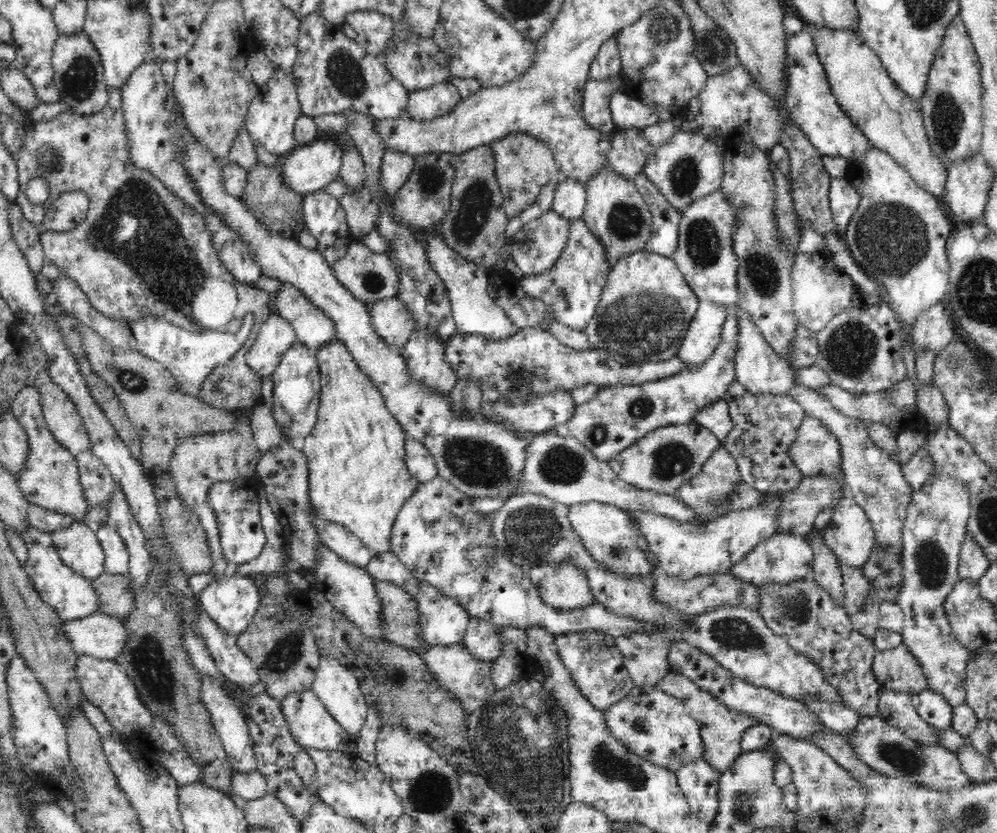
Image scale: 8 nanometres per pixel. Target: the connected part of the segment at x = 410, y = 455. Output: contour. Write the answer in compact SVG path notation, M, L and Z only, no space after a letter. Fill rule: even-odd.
M409 435L405 436L404 462L409 475L418 483L429 482L438 476L436 461L426 445Z

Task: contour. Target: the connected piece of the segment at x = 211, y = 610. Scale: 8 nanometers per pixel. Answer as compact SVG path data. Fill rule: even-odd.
M223 575L212 580L206 588L203 588L202 592L198 594L198 599L201 608L210 615L218 627L222 628L222 631L226 631L230 635L240 635L250 626L250 621L258 610L261 591L258 583L250 579L248 575Z

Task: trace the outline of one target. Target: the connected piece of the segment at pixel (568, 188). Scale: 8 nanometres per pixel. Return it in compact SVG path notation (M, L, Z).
M563 178L556 186L553 207L556 214L566 220L574 221L582 218L587 199L586 186L582 186L575 178Z

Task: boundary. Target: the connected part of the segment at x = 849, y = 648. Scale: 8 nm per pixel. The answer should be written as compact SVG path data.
M812 576L790 580L786 584L768 582L756 587L760 589L758 611L774 634L786 639L796 652L812 659L846 701L846 706L860 717L880 716L880 685L873 671L877 649L872 639L854 629L847 610L838 606Z

